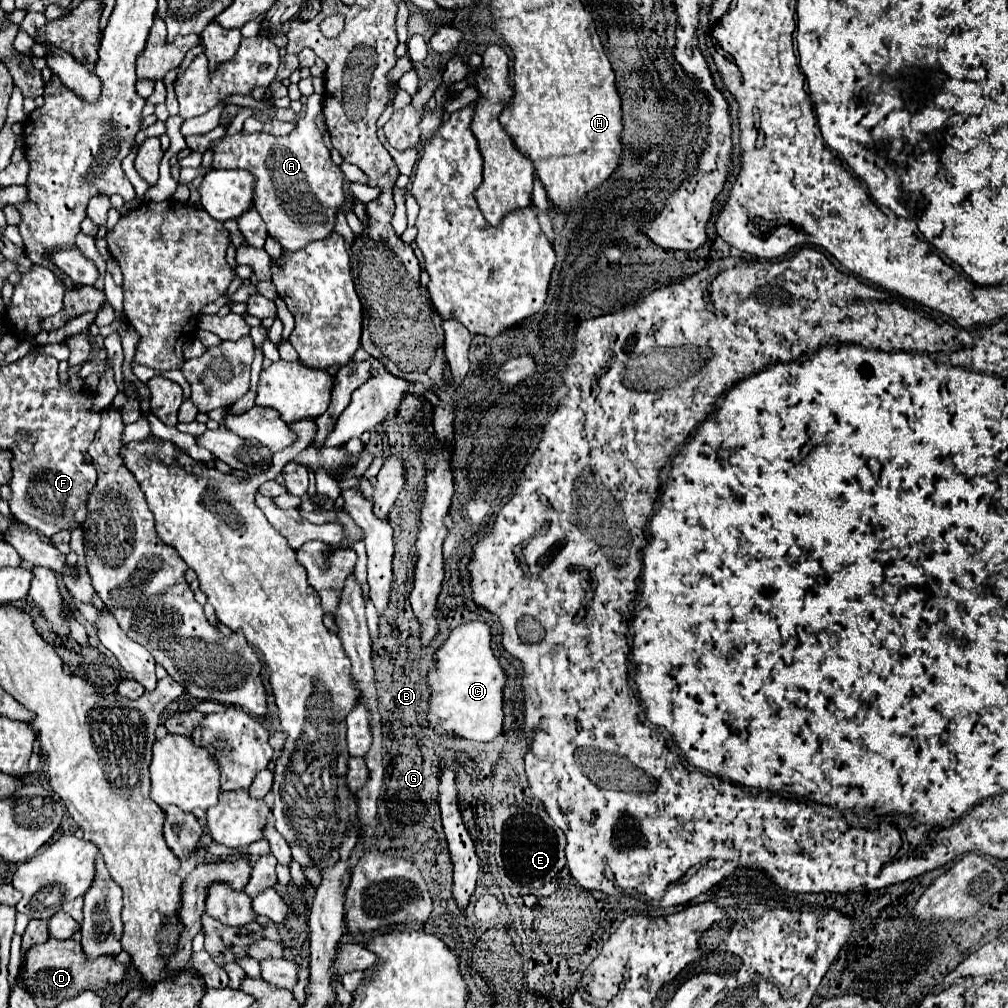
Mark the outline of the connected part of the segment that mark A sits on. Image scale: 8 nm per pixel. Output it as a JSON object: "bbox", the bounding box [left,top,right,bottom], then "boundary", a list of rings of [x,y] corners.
{"bbox":[211,93,345,251],"boundary":[[[314,93],[308,97],[306,115],[285,137],[267,133],[223,137],[211,145],[215,151],[215,169],[245,169],[253,173],[253,195],[259,201],[259,215],[267,223],[269,233],[289,251],[299,251],[315,239],[325,239],[335,227],[335,213],[345,203],[345,175],[331,161],[329,149],[323,143],[321,131],[315,125],[324,96]]]}

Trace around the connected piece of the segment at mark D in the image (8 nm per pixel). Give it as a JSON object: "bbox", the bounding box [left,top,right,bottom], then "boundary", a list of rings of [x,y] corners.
{"bbox":[19,937,127,1001],"boundary":[[[49,937],[47,943],[35,945],[35,947],[31,947],[31,951],[27,951],[25,969],[19,977],[23,979],[25,987],[35,997],[67,1001],[67,999],[73,999],[91,987],[105,989],[107,985],[121,985],[127,979],[127,965],[115,961],[113,955],[101,955],[101,957],[89,961],[83,955],[83,949],[75,939],[57,941],[57,939]]]}

